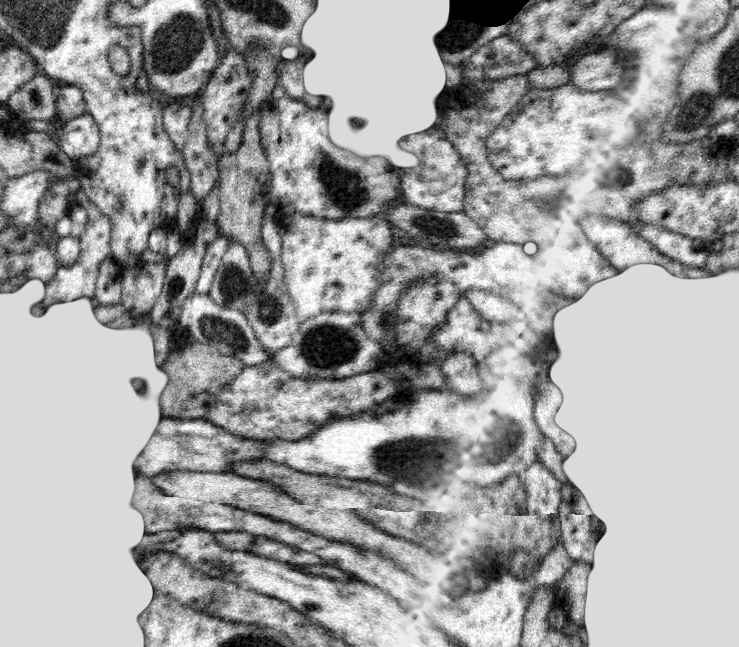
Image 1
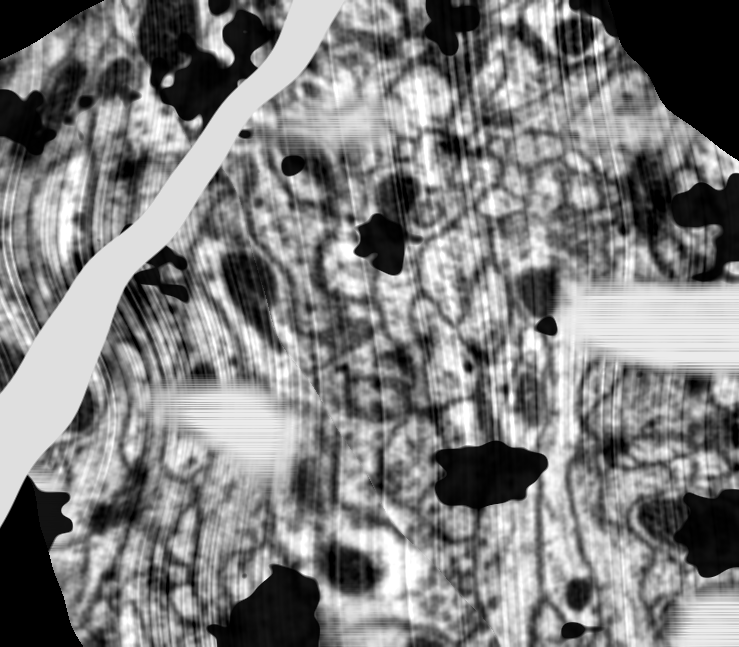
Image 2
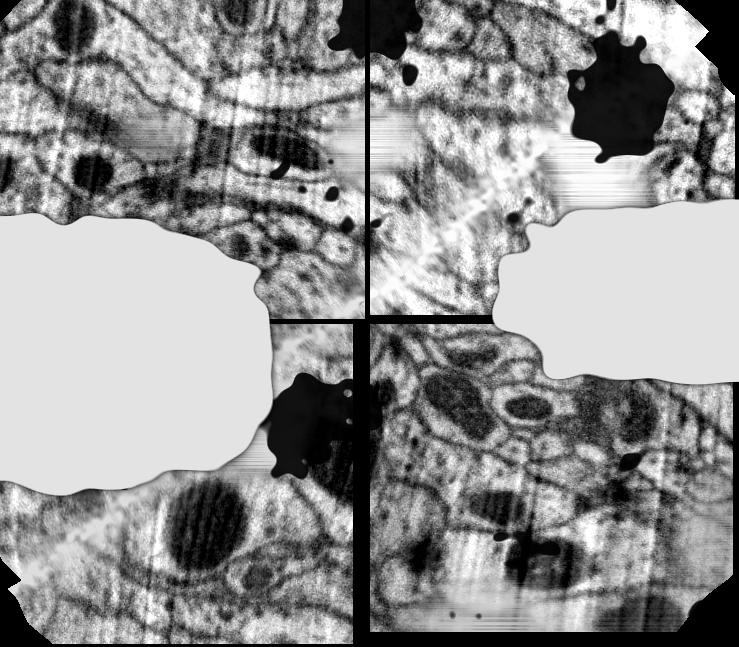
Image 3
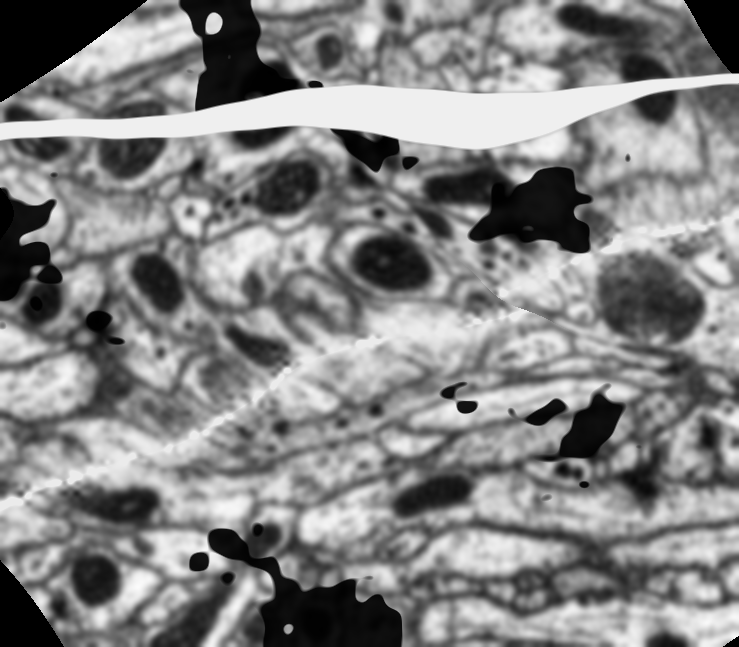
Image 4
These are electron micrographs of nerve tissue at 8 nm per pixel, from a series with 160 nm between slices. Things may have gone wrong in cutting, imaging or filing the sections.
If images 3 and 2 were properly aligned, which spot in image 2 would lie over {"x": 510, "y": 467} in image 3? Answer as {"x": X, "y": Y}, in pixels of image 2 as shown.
{"x": 274, "y": 111}

